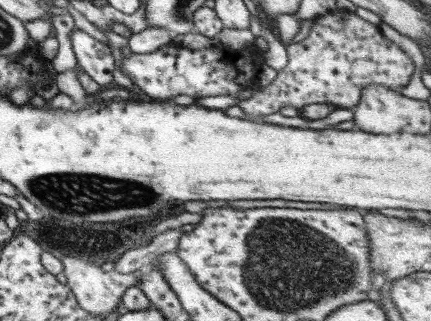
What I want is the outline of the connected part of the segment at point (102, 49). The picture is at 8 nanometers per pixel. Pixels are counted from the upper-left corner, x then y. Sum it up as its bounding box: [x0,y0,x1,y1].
[69,28,114,86]

